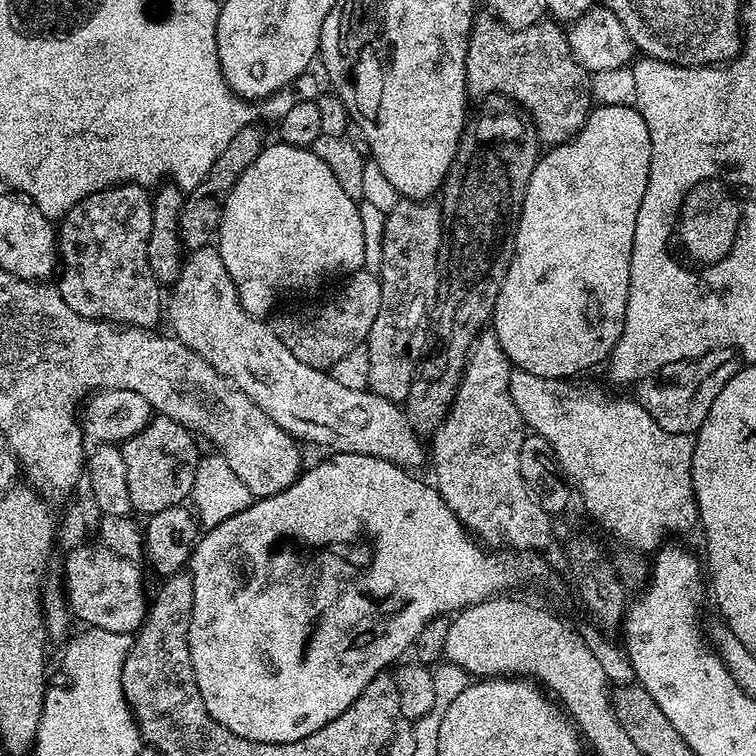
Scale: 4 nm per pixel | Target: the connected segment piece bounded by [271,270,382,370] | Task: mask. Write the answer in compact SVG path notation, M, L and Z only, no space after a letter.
M361 270L347 277L345 284L348 285L317 312L308 312L305 316L280 316L276 324L271 325L272 333L284 343L290 354L294 354L294 358L298 358L298 362L331 370L350 354L350 350L367 341L370 326L374 326L374 318L378 318L382 306L380 277L375 271L368 271Z

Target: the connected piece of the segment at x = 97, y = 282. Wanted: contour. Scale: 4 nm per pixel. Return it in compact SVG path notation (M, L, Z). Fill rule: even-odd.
M116 184L113 188L103 188L64 213L64 225L58 228L58 248L68 269L58 283L58 291L70 310L87 320L102 320L113 326L155 329L160 316L162 320L162 285L152 273L151 263L147 261L147 240L151 238L153 221L150 192L143 184Z

